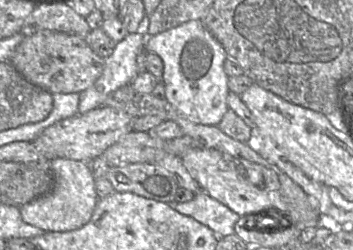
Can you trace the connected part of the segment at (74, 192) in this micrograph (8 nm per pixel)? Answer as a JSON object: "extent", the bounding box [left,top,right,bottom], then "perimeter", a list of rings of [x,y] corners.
{"extent":[20,158,98,231],"perimeter":[[[56,158],[50,161],[54,175],[53,189],[20,208],[22,220],[44,231],[70,231],[85,225],[91,218],[98,202],[95,179],[87,162],[68,158]]]}

